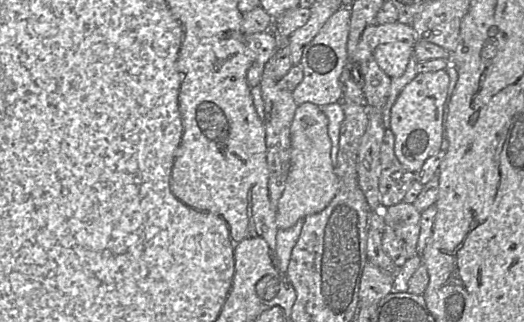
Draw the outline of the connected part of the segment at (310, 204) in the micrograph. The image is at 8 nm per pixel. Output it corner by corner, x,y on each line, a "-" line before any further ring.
311,102
298,105
290,127
290,139
290,169
276,208
278,229
289,229
307,216
322,211
339,188
331,158
328,118
319,106

